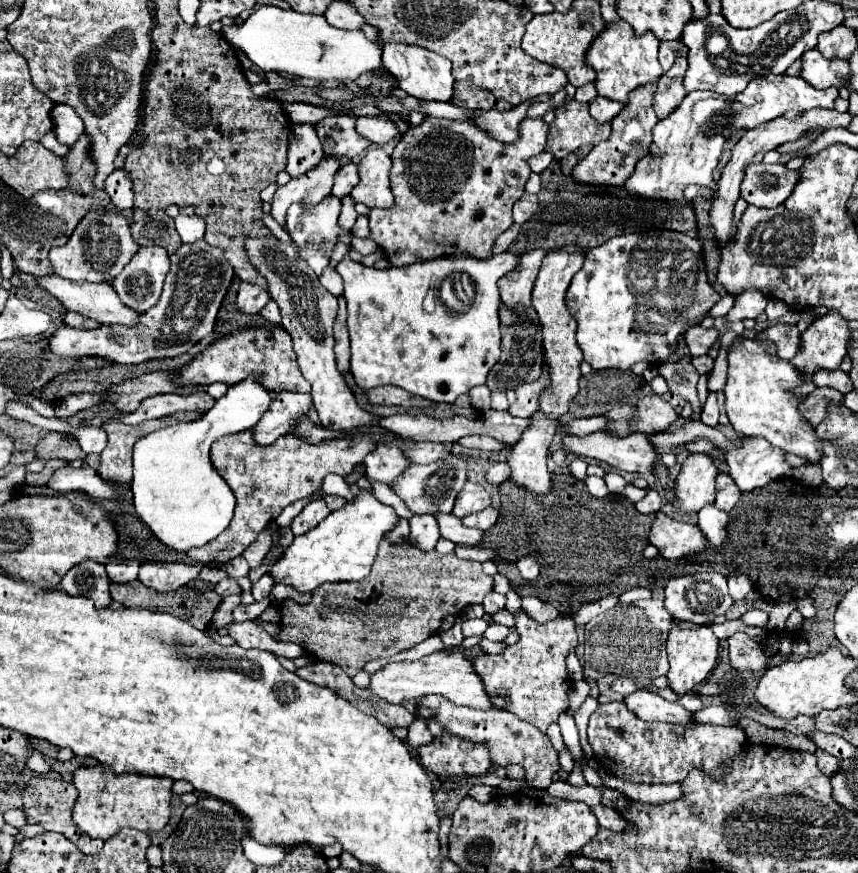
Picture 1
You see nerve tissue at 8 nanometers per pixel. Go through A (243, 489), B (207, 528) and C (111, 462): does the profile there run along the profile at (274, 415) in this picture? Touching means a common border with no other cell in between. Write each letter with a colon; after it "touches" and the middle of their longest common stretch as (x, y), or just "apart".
A: touches (267, 444)
B: touches (264, 412)
C: apart

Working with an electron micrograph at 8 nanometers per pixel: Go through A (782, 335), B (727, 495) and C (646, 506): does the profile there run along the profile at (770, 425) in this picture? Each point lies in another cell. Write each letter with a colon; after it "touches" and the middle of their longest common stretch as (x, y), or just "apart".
A: touches (777, 358)
B: apart
C: apart

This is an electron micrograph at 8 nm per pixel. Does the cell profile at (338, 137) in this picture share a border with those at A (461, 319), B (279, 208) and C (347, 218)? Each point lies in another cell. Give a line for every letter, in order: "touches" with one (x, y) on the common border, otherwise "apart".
A: apart
B: touches (332, 154)
C: apart

